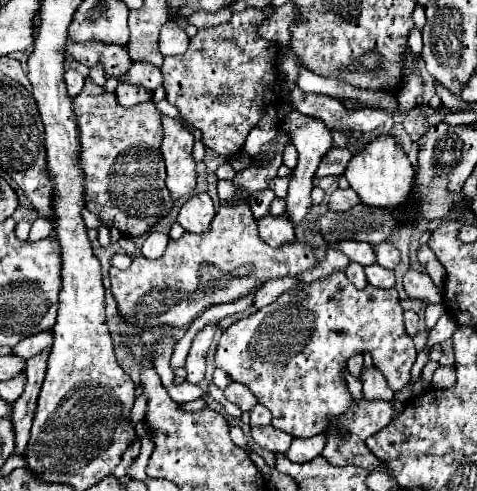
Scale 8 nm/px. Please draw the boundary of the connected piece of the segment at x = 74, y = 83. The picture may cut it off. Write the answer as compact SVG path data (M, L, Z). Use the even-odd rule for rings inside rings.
M67 69L67 71L65 71L65 83L67 83L69 95L75 97L75 95L79 95L79 91L83 89L85 79L83 79L83 75L81 75L79 71L75 71L75 69Z

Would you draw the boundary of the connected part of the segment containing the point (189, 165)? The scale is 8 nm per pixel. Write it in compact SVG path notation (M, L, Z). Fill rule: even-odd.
M163 117L165 137L161 143L161 153L167 165L167 189L173 201L193 193L197 183L195 159L191 155L193 135L175 119Z

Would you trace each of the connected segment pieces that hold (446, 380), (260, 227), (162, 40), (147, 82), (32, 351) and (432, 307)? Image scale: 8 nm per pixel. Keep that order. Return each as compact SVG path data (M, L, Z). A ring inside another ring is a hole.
M439 367L433 375L433 387L451 387L455 383L455 367Z
M267 213L263 219L257 219L257 231L265 243L271 247L279 247L281 243L289 243L295 239L295 227L287 217L273 217Z
M173 19L169 23L165 23L165 27L161 29L161 35L159 35L159 51L161 55L181 55L185 53L189 45L189 37L185 35L183 29L179 29Z
M131 63L129 75L125 79L109 79L107 83L111 83L113 87L119 87L119 85L143 85L147 89L155 89L157 85L163 83L163 77L161 77L159 67L153 67L151 63Z
M41 331L41 335L31 335L31 337L25 337L23 341L19 341L13 347L13 353L23 357L23 359L31 359L31 357L39 355L41 351L49 349L51 343L53 343L53 333L51 331Z
M428 304L425 310L425 325L428 332L435 326L438 319L444 313L443 304Z

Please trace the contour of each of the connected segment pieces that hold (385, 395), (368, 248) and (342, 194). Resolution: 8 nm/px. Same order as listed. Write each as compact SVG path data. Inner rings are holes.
M365 369L363 373L363 395L367 401L373 399L383 399L383 401L391 401L393 399L393 391L387 387L387 381L383 379L379 369Z
M345 241L345 243L339 243L339 245L331 245L331 247L343 251L351 261L361 263L363 267L365 267L365 265L373 265L373 263L377 263L377 257L373 255L373 245L371 245L371 243Z
M347 187L347 189L337 189L331 197L329 197L329 209L331 211L347 211L353 205L359 203L359 195Z

